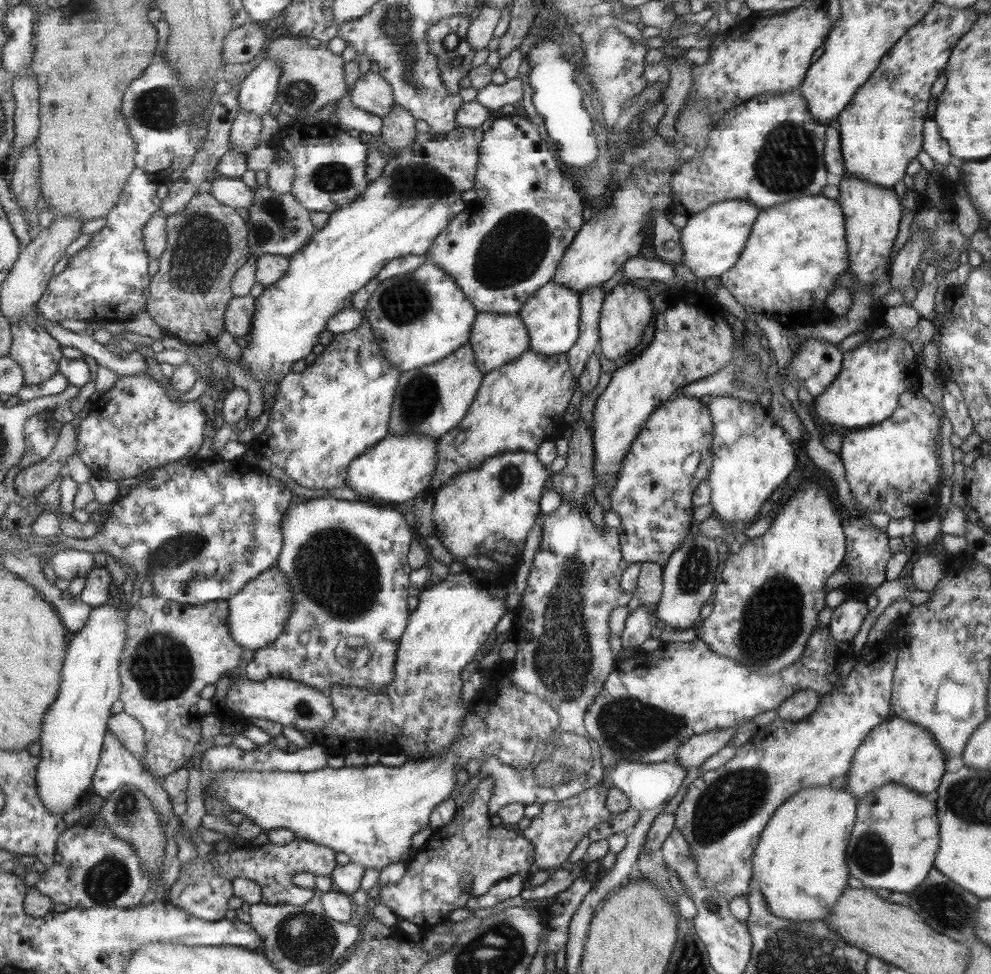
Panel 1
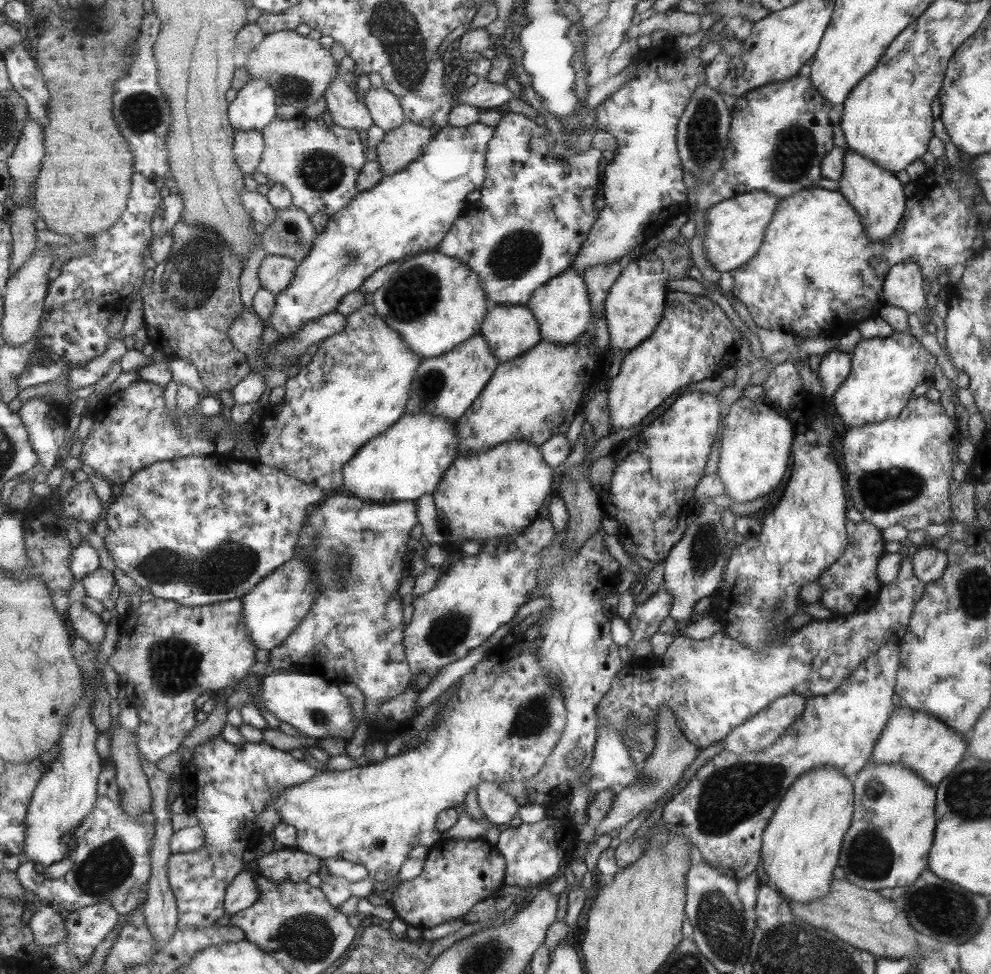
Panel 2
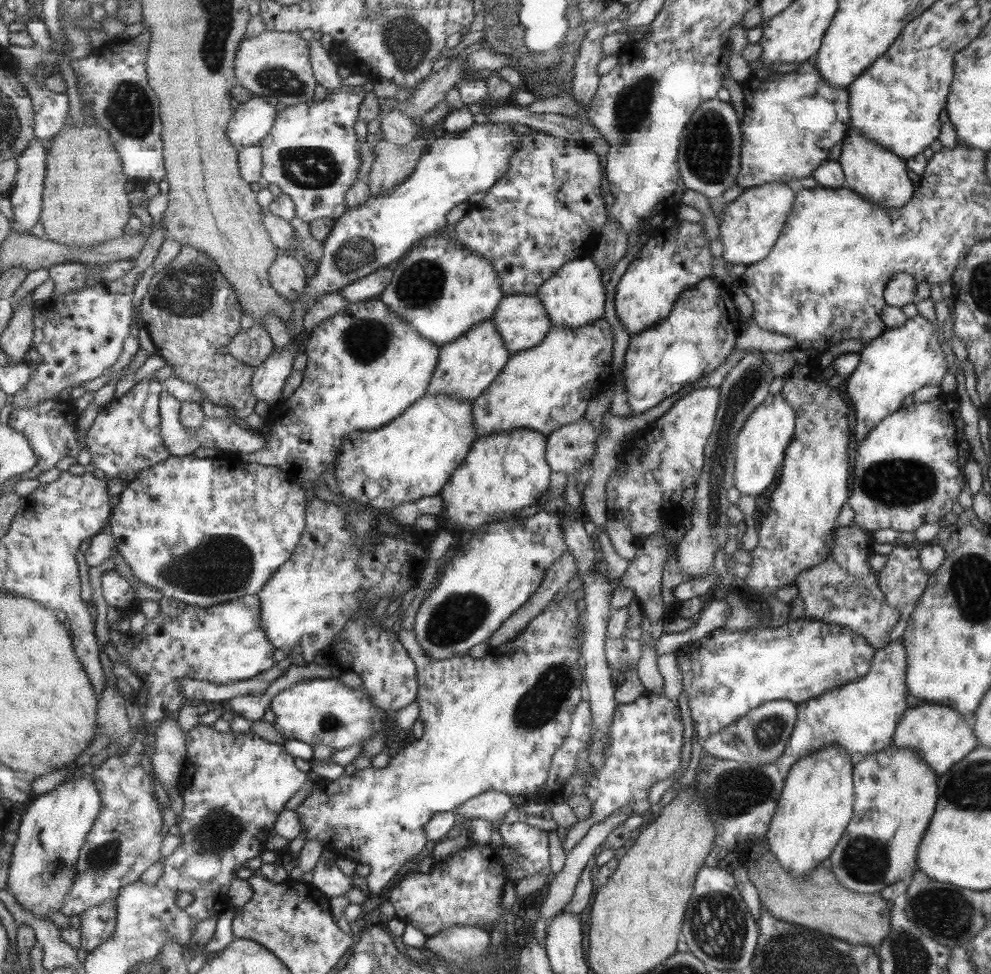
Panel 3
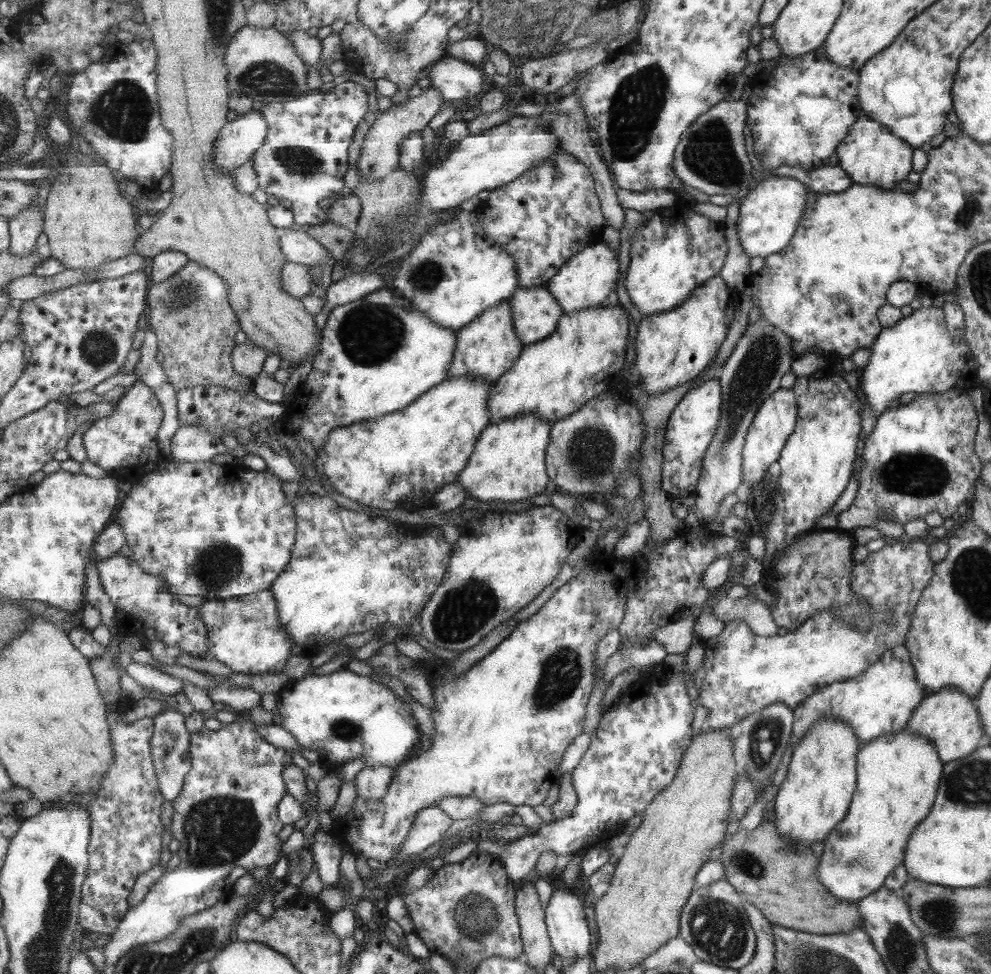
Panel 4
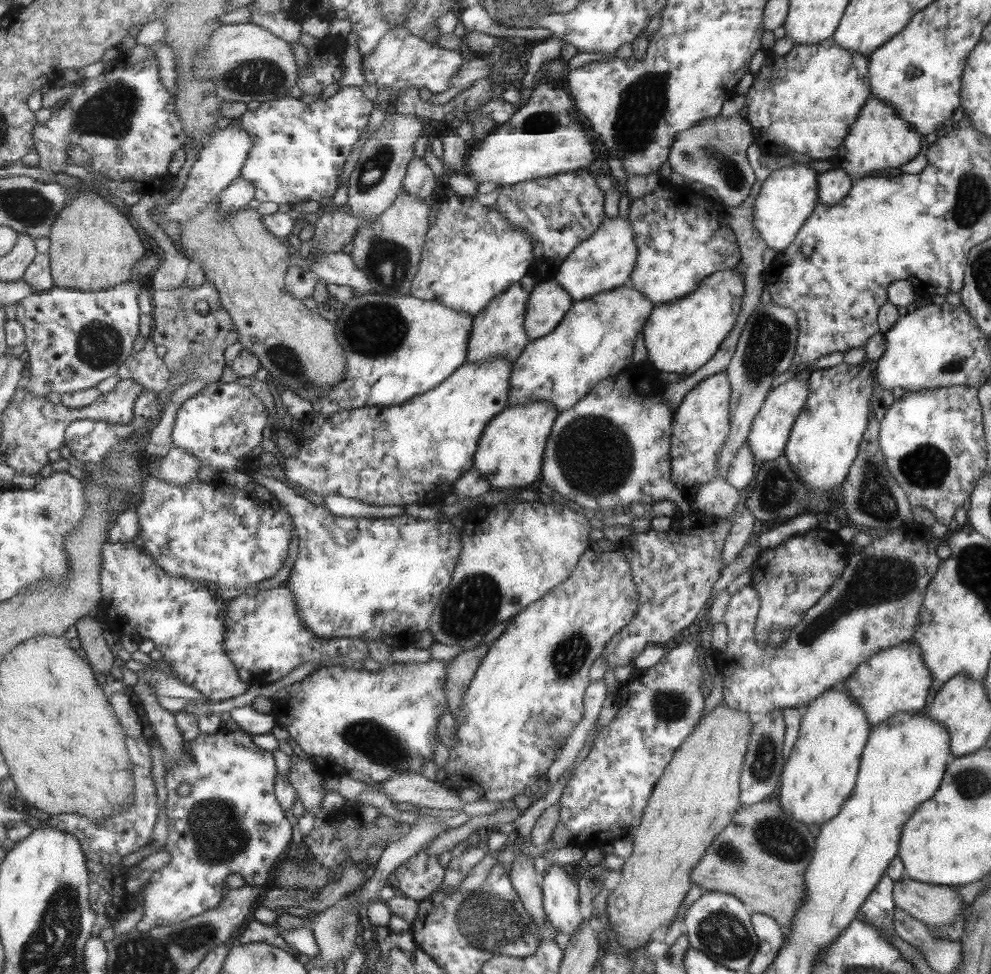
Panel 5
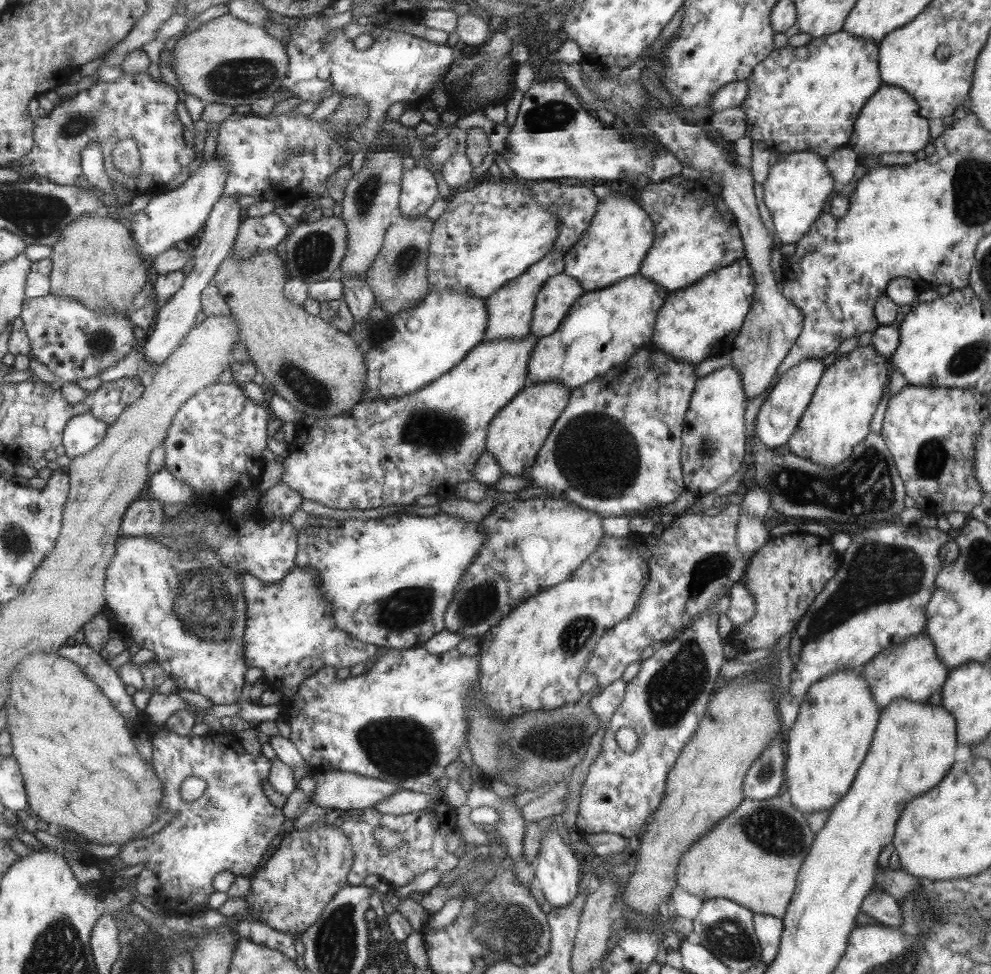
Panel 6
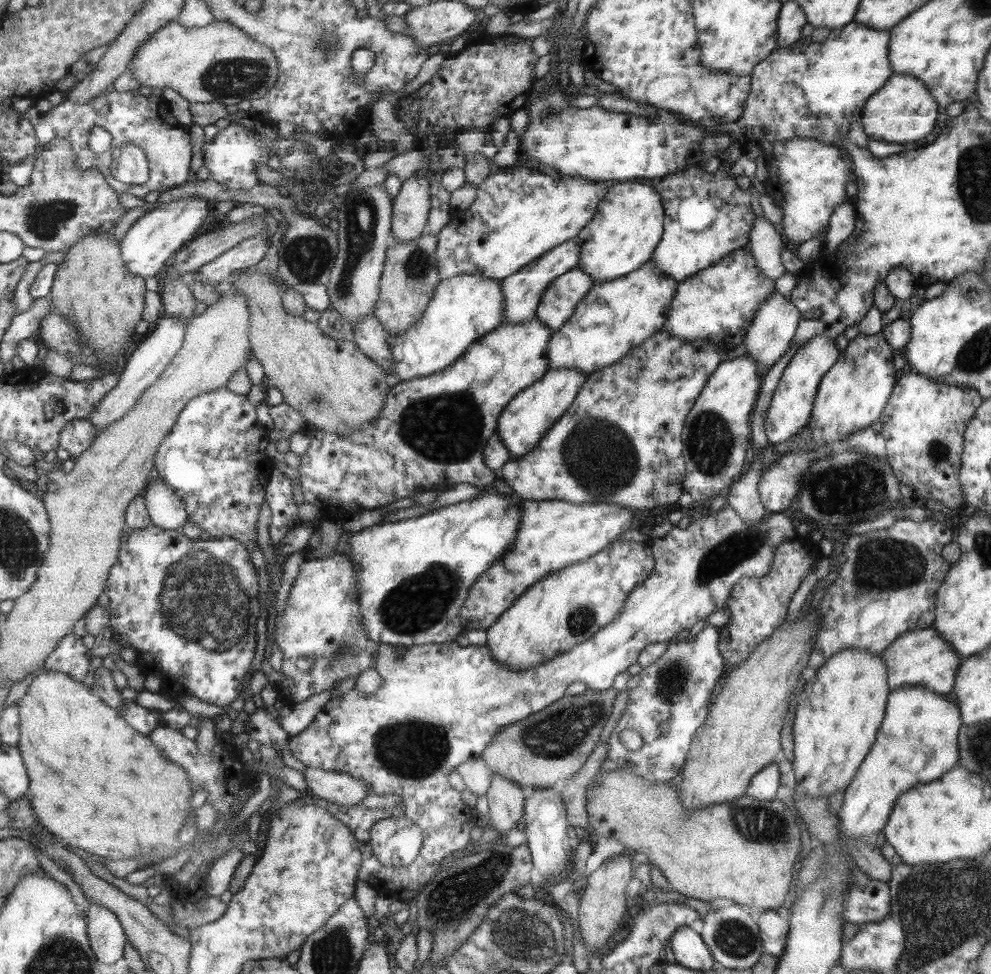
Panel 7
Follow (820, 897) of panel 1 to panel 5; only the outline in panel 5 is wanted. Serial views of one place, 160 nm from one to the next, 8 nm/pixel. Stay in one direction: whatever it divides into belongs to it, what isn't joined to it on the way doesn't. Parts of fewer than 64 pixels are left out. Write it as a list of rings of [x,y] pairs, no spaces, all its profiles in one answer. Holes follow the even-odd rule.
[[[835,686],[807,703],[801,715],[798,736],[784,761],[775,800],[797,822],[821,826],[838,814],[854,790],[871,724],[854,698]]]

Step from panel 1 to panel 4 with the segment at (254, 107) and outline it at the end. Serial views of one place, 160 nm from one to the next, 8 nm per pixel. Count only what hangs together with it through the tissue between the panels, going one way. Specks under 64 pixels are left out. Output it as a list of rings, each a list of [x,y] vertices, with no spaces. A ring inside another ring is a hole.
[[[258,110],[228,122],[215,141],[216,168],[235,174],[237,168],[254,160],[255,153],[265,144],[268,132],[269,125]]]

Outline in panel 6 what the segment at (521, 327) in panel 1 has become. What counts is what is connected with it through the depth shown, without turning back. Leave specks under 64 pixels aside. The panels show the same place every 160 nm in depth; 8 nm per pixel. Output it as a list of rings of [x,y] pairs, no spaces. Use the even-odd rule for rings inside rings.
[[[563,273],[550,276],[534,303],[530,333],[537,338],[553,335],[569,308],[584,294],[582,286]]]

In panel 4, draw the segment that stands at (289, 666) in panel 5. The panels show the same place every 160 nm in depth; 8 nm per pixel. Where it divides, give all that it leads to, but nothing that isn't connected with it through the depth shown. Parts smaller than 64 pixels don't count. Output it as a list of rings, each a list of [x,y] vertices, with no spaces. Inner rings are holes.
[[[271,589],[227,600],[205,601],[199,606],[209,631],[209,657],[223,662],[234,673],[281,674],[293,657],[296,642],[279,616]]]

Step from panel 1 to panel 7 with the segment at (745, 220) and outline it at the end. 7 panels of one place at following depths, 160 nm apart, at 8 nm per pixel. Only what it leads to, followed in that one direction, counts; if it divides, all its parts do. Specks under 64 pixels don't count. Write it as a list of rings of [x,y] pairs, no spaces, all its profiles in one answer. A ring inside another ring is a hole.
[[[793,137],[788,138],[787,140],[778,140],[773,142],[771,153],[766,156],[767,170],[769,170],[769,176],[767,176],[767,184],[765,184],[765,188],[767,188],[767,196],[771,196],[773,198],[773,202],[781,208],[781,212],[783,213],[783,234],[785,238],[792,242],[795,245],[799,245],[805,240],[809,240],[811,237],[821,237],[827,228],[827,218],[830,218],[832,214],[834,214],[834,208],[839,206],[839,204],[843,204],[845,202],[845,184],[850,181],[850,164],[848,160],[844,157],[844,154],[840,151],[840,147],[838,144],[828,145],[823,141],[818,141],[812,139],[811,137]]]

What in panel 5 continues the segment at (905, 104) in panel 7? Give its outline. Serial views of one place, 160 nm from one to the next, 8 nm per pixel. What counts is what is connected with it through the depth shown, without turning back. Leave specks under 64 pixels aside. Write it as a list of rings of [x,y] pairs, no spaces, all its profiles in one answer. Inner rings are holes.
[[[871,96],[866,100],[858,119],[851,123],[849,134],[843,139],[842,146],[838,148],[837,158],[840,162],[837,168],[846,172],[851,178],[859,180],[861,177],[869,176],[873,170],[885,170],[886,168],[897,168],[905,162],[909,162],[919,154],[919,132],[901,120],[895,110],[884,100]]]

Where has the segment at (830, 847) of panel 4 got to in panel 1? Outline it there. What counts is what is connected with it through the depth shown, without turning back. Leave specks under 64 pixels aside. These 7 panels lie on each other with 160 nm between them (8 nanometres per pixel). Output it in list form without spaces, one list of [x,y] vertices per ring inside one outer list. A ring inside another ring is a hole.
[[[885,783],[863,795],[857,804],[854,827],[846,846],[846,865],[851,878],[857,878],[865,889],[883,889],[892,892],[910,893],[926,878],[934,867],[934,856],[938,852],[937,806],[928,796],[915,792],[899,783]]]

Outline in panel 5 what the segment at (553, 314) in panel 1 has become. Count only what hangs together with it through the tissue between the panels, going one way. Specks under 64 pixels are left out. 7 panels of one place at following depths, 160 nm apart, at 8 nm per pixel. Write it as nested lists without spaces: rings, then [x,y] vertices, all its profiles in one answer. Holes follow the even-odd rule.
[[[606,217],[597,230],[563,260],[554,279],[570,294],[573,301],[580,301],[600,292],[610,291],[629,280],[629,274],[636,266],[638,246],[635,232],[629,219]]]

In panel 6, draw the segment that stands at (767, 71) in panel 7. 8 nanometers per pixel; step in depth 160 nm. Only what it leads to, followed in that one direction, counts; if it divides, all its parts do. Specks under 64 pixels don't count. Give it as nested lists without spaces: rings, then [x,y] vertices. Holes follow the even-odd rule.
[[[841,30],[831,35],[812,38],[805,46],[799,48],[786,45],[781,49],[775,49],[761,63],[754,66],[754,70],[751,71],[749,78],[744,80],[744,83],[750,87],[750,94],[746,96],[744,102],[739,107],[743,111],[743,117],[745,117],[743,121],[745,121],[745,126],[747,126],[747,135],[750,139],[763,142],[769,151],[775,151],[777,154],[793,151],[811,151],[823,158],[828,157],[833,151],[837,151],[839,147],[845,146],[849,142],[854,130],[854,121],[858,119],[859,112],[862,111],[866,100],[878,90],[882,80],[880,79],[878,64],[878,44],[859,40],[859,38],[855,38],[855,36],[847,33]]]

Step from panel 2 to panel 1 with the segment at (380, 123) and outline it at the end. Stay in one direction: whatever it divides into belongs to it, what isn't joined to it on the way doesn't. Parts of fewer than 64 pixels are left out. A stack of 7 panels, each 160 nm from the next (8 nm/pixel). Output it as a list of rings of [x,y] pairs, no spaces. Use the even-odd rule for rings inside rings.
[[[368,71],[362,75],[349,95],[358,108],[383,119],[393,113],[396,105],[394,88],[380,72]]]

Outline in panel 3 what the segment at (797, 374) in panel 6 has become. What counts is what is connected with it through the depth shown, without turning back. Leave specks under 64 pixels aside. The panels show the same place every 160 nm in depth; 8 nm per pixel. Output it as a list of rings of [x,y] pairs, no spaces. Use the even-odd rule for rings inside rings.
[[[778,393],[769,394],[755,408],[736,438],[734,488],[740,495],[761,494],[773,482],[777,468],[781,467],[786,448],[794,436],[794,409]]]

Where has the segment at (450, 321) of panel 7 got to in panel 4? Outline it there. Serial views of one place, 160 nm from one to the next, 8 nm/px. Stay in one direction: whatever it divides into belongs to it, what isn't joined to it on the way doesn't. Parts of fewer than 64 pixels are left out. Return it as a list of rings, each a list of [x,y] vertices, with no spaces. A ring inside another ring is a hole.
[[[391,286],[334,308],[323,328],[322,346],[314,366],[281,418],[285,423],[284,432],[291,437],[298,433],[319,451],[334,428],[403,410],[431,388],[445,382],[450,376],[456,350],[458,332],[455,329],[440,325],[419,309],[403,308]]]

